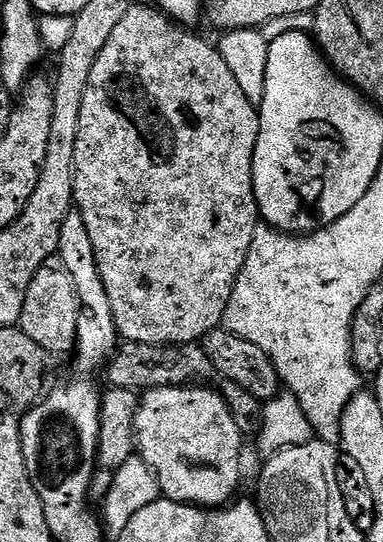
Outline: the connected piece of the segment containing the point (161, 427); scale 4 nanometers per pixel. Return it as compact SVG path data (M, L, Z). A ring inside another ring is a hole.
M190 385L144 392L133 416L133 433L139 458L151 465L164 498L176 503L192 503L194 507L216 509L226 506L236 496L233 494L241 483L243 436L239 425L235 425L235 417L231 417L231 409L225 404L224 394L220 390L209 390L213 389L205 385Z

